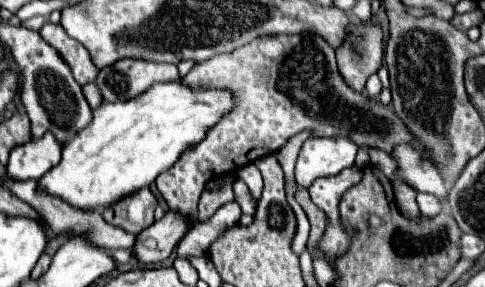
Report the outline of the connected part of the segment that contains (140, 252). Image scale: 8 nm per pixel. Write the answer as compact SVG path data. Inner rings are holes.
M166 212L162 220L146 228L144 232L136 234L134 242L134 258L142 264L162 262L170 256L174 246L180 242L180 238L188 232L188 222L174 212Z

